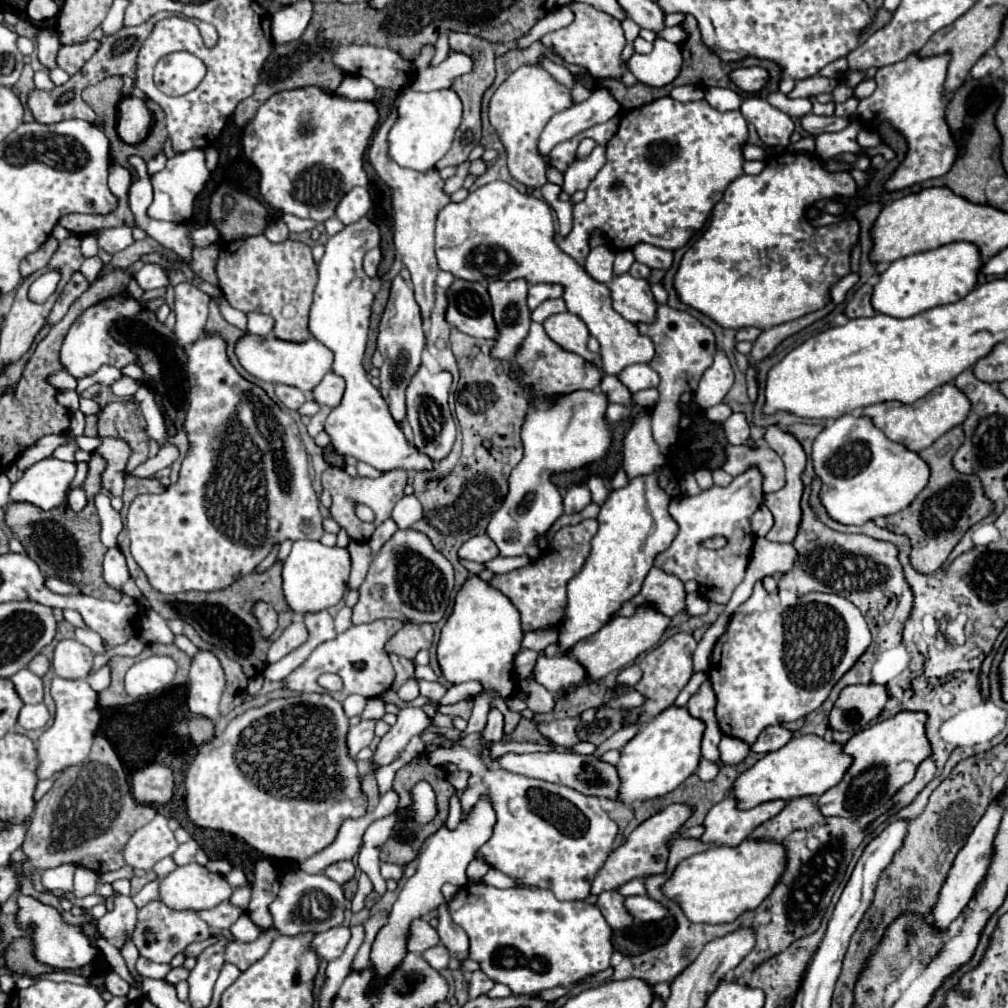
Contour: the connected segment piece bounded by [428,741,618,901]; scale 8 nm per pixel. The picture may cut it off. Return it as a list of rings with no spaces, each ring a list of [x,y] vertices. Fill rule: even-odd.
[[[458,741],[452,747],[438,747],[428,753],[428,761],[432,765],[452,761],[460,771],[472,773],[468,789],[460,795],[462,813],[472,807],[472,785],[476,793],[490,797],[498,821],[492,837],[478,853],[492,867],[514,877],[522,885],[550,889],[562,901],[586,899],[590,895],[592,879],[612,851],[612,843],[618,833],[618,825],[600,807],[600,799],[586,797],[564,785],[514,775],[504,769],[486,769],[484,761]]]

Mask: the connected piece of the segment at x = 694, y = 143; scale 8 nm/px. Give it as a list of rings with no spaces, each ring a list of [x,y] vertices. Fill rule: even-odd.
[[[670,97],[656,99],[650,105],[632,109],[622,117],[616,135],[606,145],[606,165],[598,171],[598,175],[586,189],[586,199],[574,205],[572,231],[558,241],[558,247],[566,255],[576,259],[582,267],[586,261],[586,253],[590,253],[588,241],[594,231],[600,231],[608,239],[612,251],[624,251],[638,243],[650,243],[670,251],[684,247],[704,227],[710,211],[722,199],[726,185],[730,185],[730,181],[738,179],[744,173],[742,147],[748,139],[748,123],[740,111],[722,113],[710,107],[706,101],[680,103],[674,99],[666,99]],[[676,107],[682,107],[682,113],[674,113]],[[616,181],[620,181],[620,187],[612,189]]]

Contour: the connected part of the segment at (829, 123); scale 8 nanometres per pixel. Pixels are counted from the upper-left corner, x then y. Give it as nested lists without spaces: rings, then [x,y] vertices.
[[[812,113],[802,117],[802,127],[814,137],[820,133],[828,133],[828,131],[842,131],[848,125],[850,121],[846,117],[816,117]]]

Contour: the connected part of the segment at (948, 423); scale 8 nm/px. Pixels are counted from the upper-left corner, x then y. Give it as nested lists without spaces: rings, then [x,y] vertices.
[[[954,383],[936,387],[932,393],[928,393],[924,399],[918,399],[912,405],[904,405],[900,401],[884,401],[868,405],[862,411],[862,415],[868,415],[874,421],[874,425],[886,433],[888,439],[902,443],[912,451],[922,451],[930,447],[938,437],[948,433],[952,427],[962,425],[966,413],[970,413],[970,401],[966,401],[966,395],[960,389],[954,389]]]

